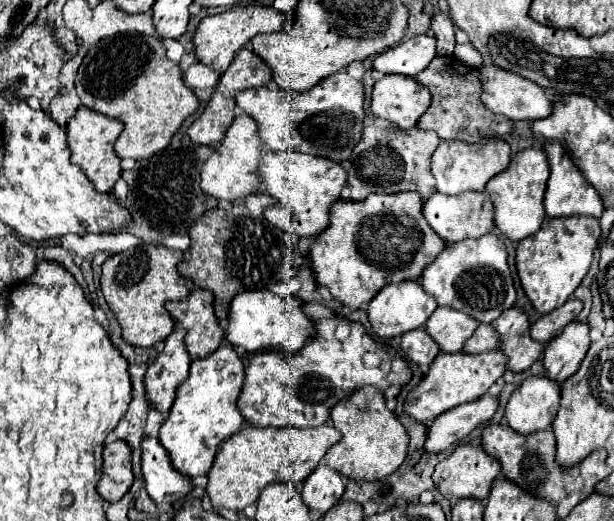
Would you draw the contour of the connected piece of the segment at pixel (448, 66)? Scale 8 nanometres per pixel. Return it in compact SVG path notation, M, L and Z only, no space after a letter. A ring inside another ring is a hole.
M436 56L430 62L430 66L420 76L416 76L416 80L422 86L426 86L432 94L432 104L418 120L418 128L434 130L442 140L462 140L462 142L480 142L480 140L492 138L494 134L504 136L512 130L512 120L508 124L506 116L496 116L482 106L482 102L478 98L480 80L478 80L476 70L460 64L460 60L456 60L456 56ZM458 72L468 72L472 76L466 78L466 76L460 76Z

